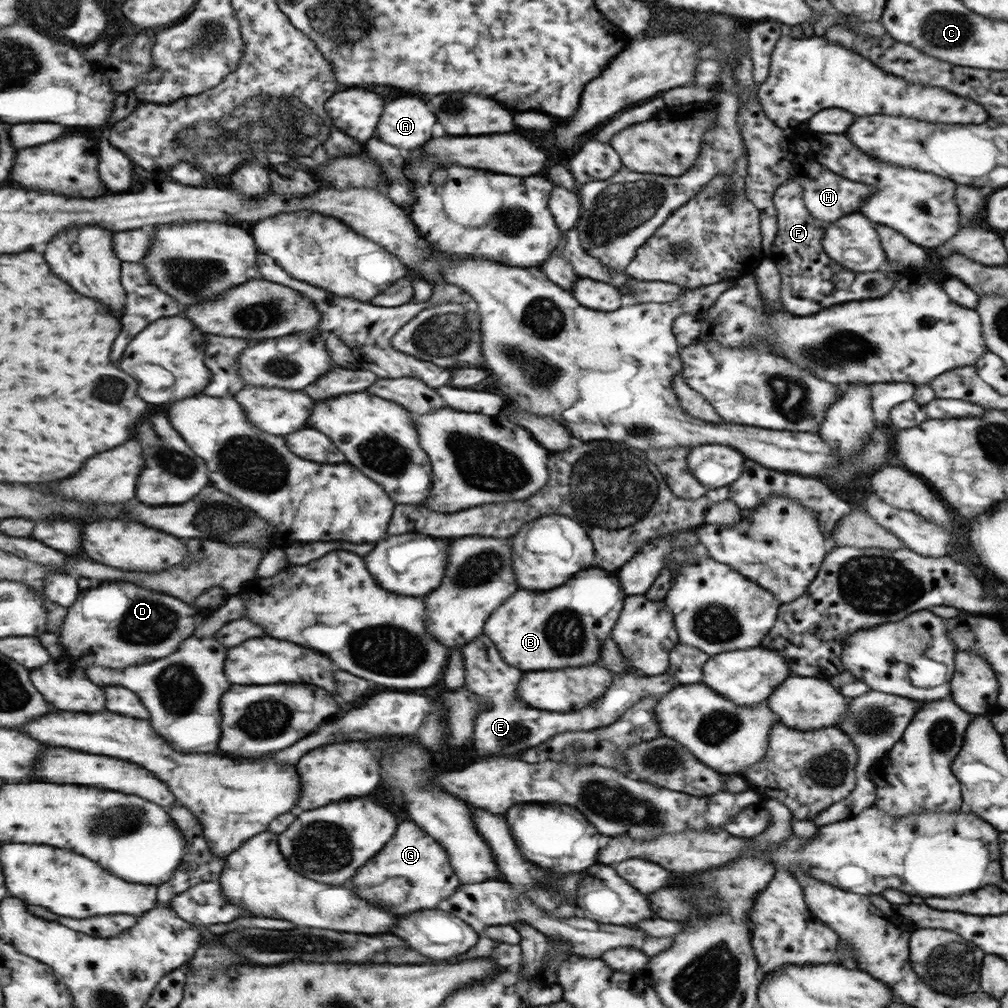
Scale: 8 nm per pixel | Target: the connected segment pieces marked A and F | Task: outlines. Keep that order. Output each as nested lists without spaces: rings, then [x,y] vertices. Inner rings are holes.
[[[397,98],[387,104],[387,112],[383,114],[383,120],[379,122],[379,139],[397,148],[419,148],[427,140],[431,140],[431,130],[437,124],[437,116],[431,114],[429,104],[425,104],[419,98]]]
[[[787,181],[779,185],[772,197],[776,210],[776,233],[770,248],[769,259],[778,267],[782,277],[778,290],[781,295],[778,299],[782,301],[784,310],[792,315],[807,316],[829,308],[833,304],[881,298],[888,294],[901,276],[891,278],[883,272],[853,272],[833,262],[824,253],[820,243],[829,222],[813,218],[802,202],[801,189],[796,182]],[[843,284],[849,284],[849,286],[845,288]]]

